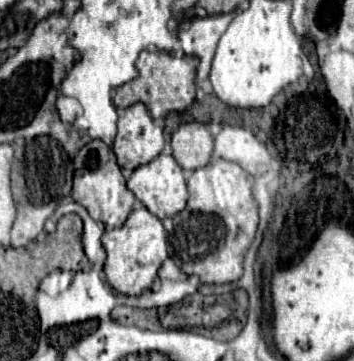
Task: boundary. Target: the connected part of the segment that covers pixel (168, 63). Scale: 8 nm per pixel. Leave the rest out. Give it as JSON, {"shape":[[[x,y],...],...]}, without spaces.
{"shape":[[[141,51],[137,59],[139,77],[131,83],[131,87],[135,87],[135,95],[117,95],[117,107],[141,101],[147,105],[153,119],[165,117],[169,111],[185,111],[195,101],[195,67],[195,57],[173,55],[167,51]]]}

